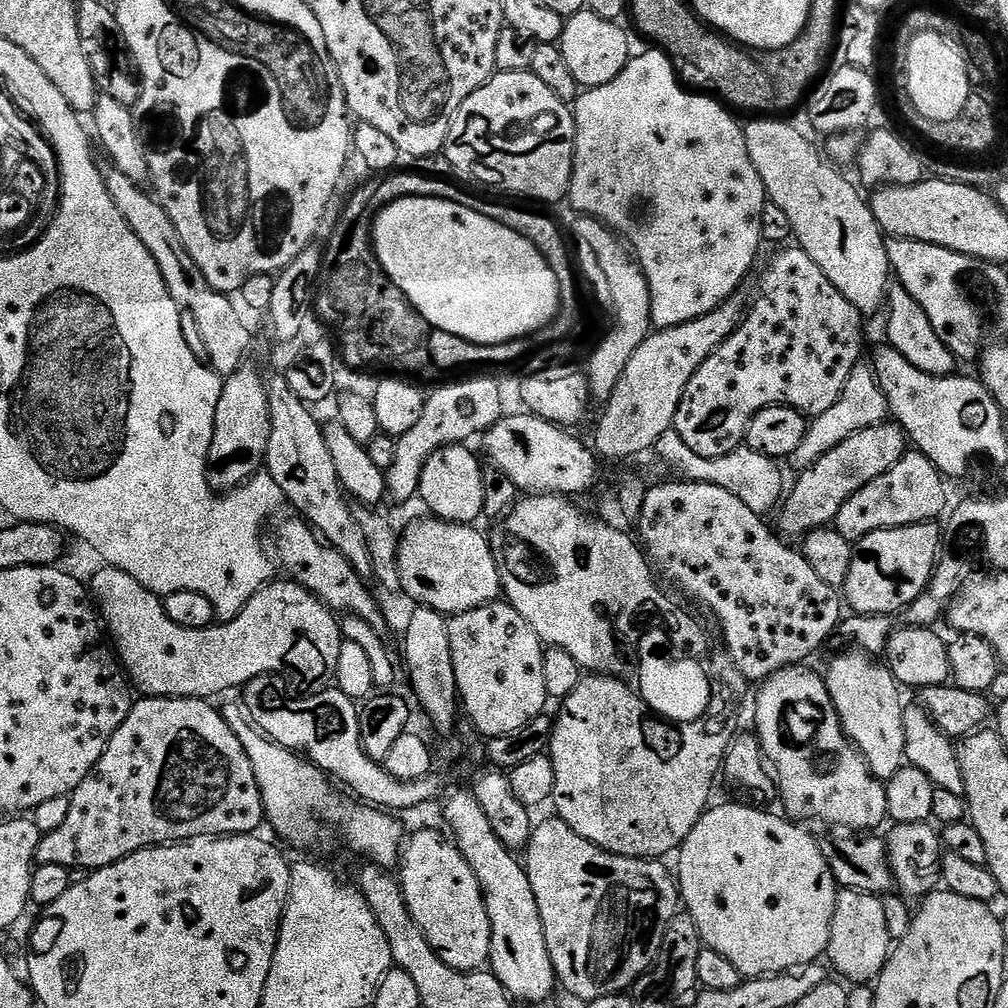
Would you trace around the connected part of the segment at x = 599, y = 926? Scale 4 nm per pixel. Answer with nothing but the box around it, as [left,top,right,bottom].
[526,819,682,1002]

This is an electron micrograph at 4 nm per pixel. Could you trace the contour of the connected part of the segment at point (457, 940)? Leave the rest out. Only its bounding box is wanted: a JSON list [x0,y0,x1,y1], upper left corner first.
[398,828,492,972]

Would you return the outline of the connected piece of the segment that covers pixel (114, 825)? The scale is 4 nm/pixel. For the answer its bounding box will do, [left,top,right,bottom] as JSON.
[36,696,265,870]

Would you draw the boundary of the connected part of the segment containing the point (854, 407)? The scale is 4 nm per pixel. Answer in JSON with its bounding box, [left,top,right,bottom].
[786,363,889,473]

